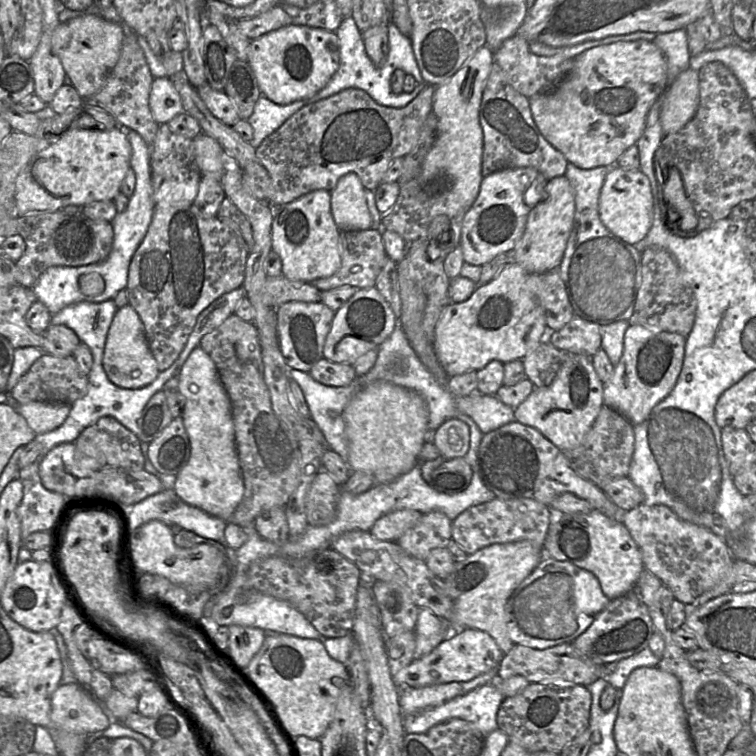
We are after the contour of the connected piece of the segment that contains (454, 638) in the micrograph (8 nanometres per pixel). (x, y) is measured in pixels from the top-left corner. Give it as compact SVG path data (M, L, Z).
M465 629L452 633L426 656L413 659L408 667L396 675L395 684L398 688L421 688L451 682L466 682L500 666L503 657L504 653L488 633L478 629Z

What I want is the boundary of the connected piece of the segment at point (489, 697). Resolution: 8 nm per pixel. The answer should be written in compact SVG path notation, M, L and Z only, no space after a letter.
M493 682L484 684L465 695L457 696L440 706L428 709L412 717L404 717L404 731L406 734L422 734L437 724L453 718L459 718L475 724L481 732L487 735L498 729L497 714L504 699L504 695L498 690Z

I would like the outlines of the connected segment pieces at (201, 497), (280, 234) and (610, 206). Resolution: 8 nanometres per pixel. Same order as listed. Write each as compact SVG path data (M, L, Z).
M200 345L191 352L180 370L179 390L184 396L182 420L189 438L190 455L186 465L176 475L174 491L186 504L226 521L226 544L237 550L248 536L243 528L230 522L244 494L232 405L220 382L215 363Z
M315 190L273 209L272 250L281 258L282 275L290 280L312 283L339 270L341 231L331 213L331 192Z
M613 165L600 192L599 215L603 225L624 242L635 245L643 240L651 229L654 215L649 178L640 169L629 170Z

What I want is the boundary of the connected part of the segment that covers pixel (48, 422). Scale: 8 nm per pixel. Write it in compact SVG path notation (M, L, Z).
M32 401L16 405L35 434L52 431L61 426L68 417L71 404L62 402Z

